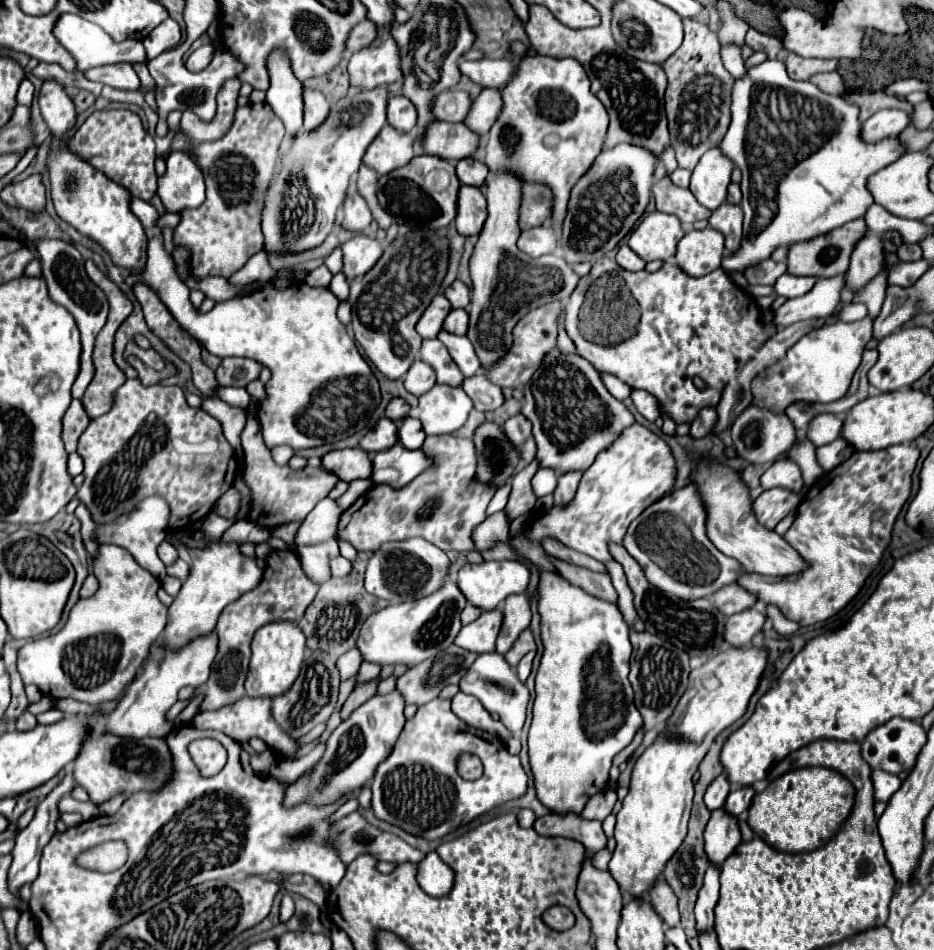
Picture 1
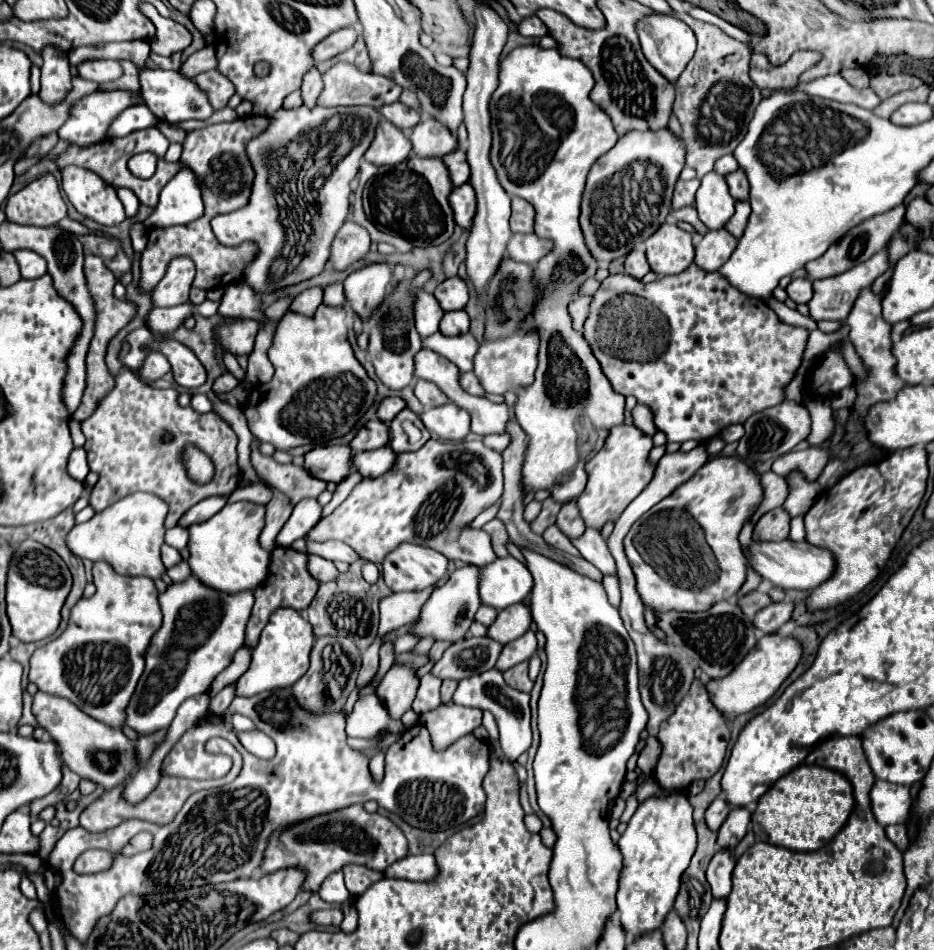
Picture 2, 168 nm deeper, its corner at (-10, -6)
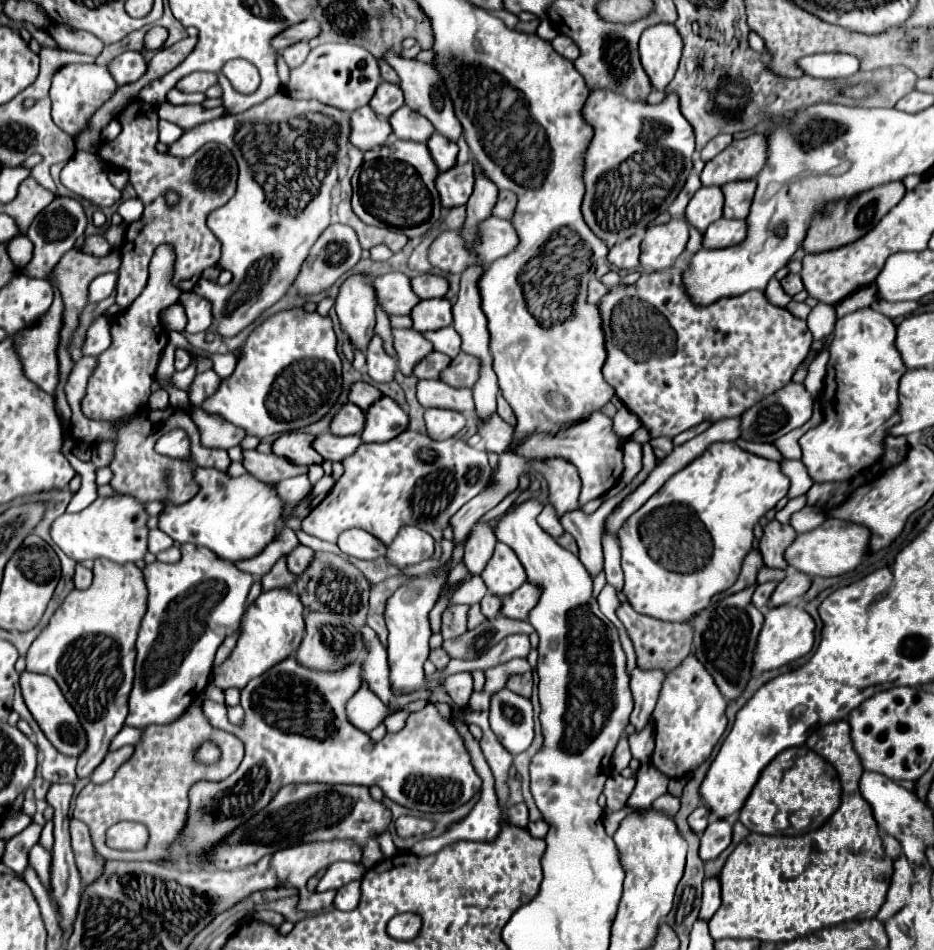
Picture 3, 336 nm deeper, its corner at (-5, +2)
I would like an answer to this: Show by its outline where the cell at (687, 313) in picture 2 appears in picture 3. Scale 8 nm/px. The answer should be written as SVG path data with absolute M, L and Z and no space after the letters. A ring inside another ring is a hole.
M679 267L645 273L635 285L611 289L599 303L609 353L603 375L623 405L649 429L651 437L675 437L701 421L715 423L727 417L739 417L751 405L787 385L809 355L813 343L807 323L787 309L771 305L763 291L751 291L699 307L687 297L681 273L683 269Z

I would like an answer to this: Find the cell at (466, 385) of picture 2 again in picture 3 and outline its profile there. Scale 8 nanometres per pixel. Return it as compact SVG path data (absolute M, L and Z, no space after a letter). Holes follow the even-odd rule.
M431 351L423 361L419 361L413 369L413 375L417 379L439 379L439 373L449 365L449 357L439 353L439 351Z

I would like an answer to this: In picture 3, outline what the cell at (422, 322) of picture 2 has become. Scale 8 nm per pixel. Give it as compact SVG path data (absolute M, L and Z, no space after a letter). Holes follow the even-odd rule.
M385 273L375 277L373 289L377 295L377 305L385 313L409 315L409 311L419 303L419 297L411 289L411 279L403 273Z

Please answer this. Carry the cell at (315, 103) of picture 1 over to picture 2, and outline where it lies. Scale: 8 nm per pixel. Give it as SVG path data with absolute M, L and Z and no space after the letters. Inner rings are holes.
M310 69L306 75L304 75L304 81L302 81L302 101L306 107L318 107L318 97L320 97L320 89L322 89L322 75L318 73L318 69Z

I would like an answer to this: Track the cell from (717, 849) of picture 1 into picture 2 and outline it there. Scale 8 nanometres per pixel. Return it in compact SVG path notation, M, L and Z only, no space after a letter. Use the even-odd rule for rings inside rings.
M720 849L706 871L708 883L712 887L712 895L726 899L730 889L732 889L732 871L736 865L736 857L732 855L732 849Z

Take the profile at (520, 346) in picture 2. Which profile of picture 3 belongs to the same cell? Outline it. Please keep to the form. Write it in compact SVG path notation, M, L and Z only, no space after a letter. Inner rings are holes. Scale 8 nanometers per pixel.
M459 353L447 369L443 369L439 381L451 385L451 387L471 387L477 381L479 373L479 361L475 357L469 357L467 353Z

